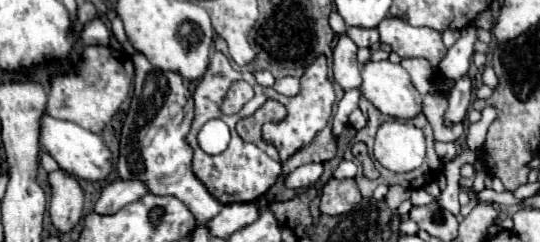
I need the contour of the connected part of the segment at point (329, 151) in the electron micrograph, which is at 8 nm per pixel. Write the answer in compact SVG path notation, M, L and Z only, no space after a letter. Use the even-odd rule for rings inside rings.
M331 126L323 128L309 146L305 146L303 150L299 150L293 154L282 166L283 177L287 176L291 170L295 170L301 164L309 164L309 162L325 162L335 157L337 152L337 141L331 136Z

